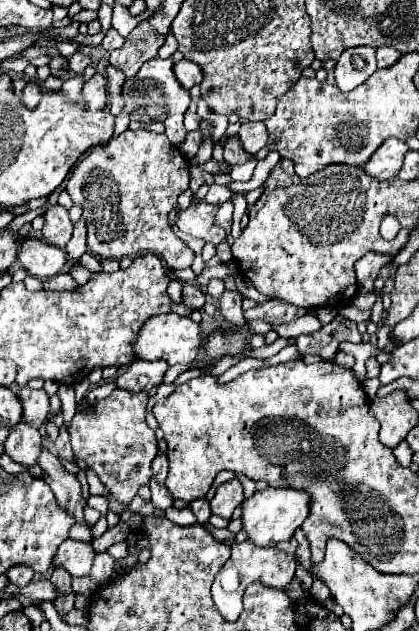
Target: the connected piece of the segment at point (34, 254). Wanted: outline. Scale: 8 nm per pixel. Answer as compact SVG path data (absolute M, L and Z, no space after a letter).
M28 237L20 247L18 261L30 275L38 279L48 279L64 269L66 255L60 247L44 243L42 239L36 237Z

